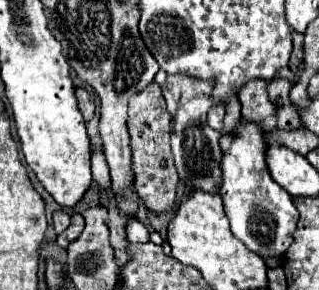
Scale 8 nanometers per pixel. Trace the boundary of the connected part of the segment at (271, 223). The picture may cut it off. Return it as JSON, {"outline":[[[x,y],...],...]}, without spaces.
{"outline":[[[240,118],[236,130],[232,130],[232,146],[222,154],[222,182],[220,198],[230,218],[232,234],[242,240],[248,250],[266,258],[280,258],[292,244],[292,232],[296,230],[298,210],[292,204],[290,194],[282,190],[266,168],[266,132],[260,124]]]}

